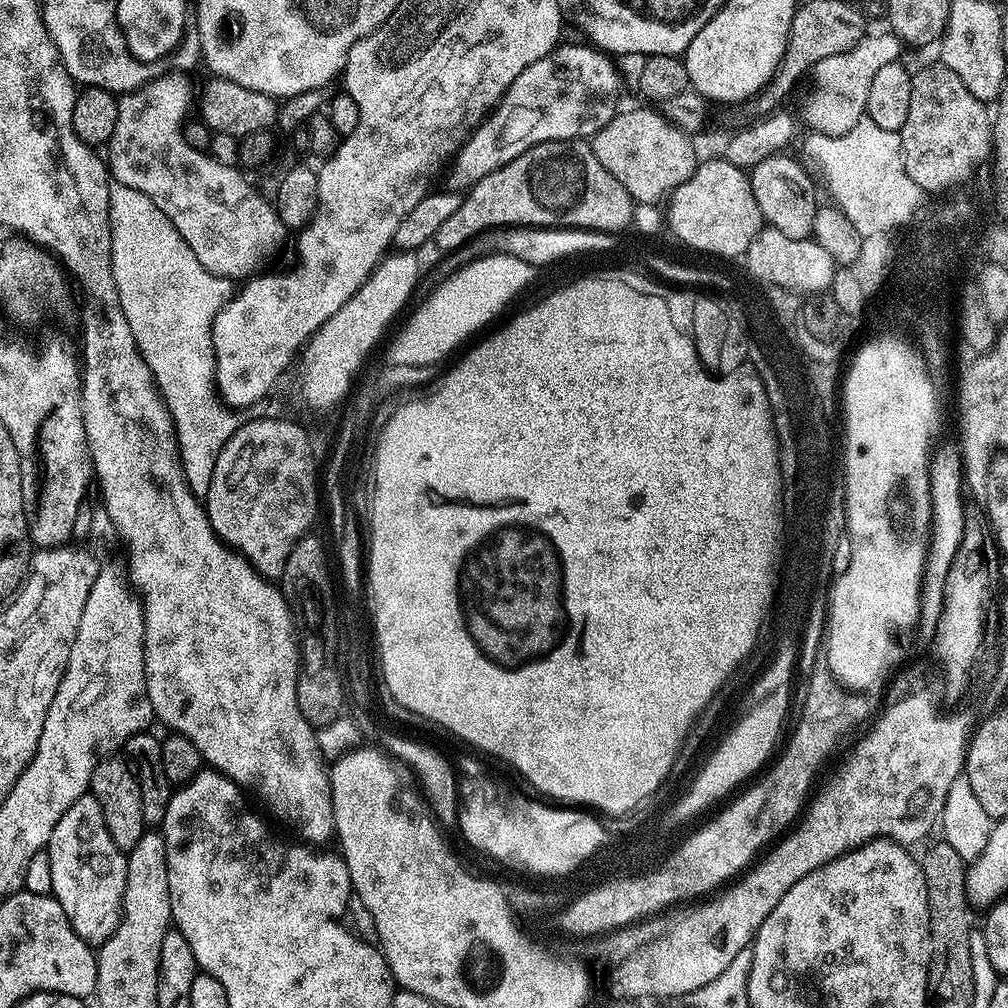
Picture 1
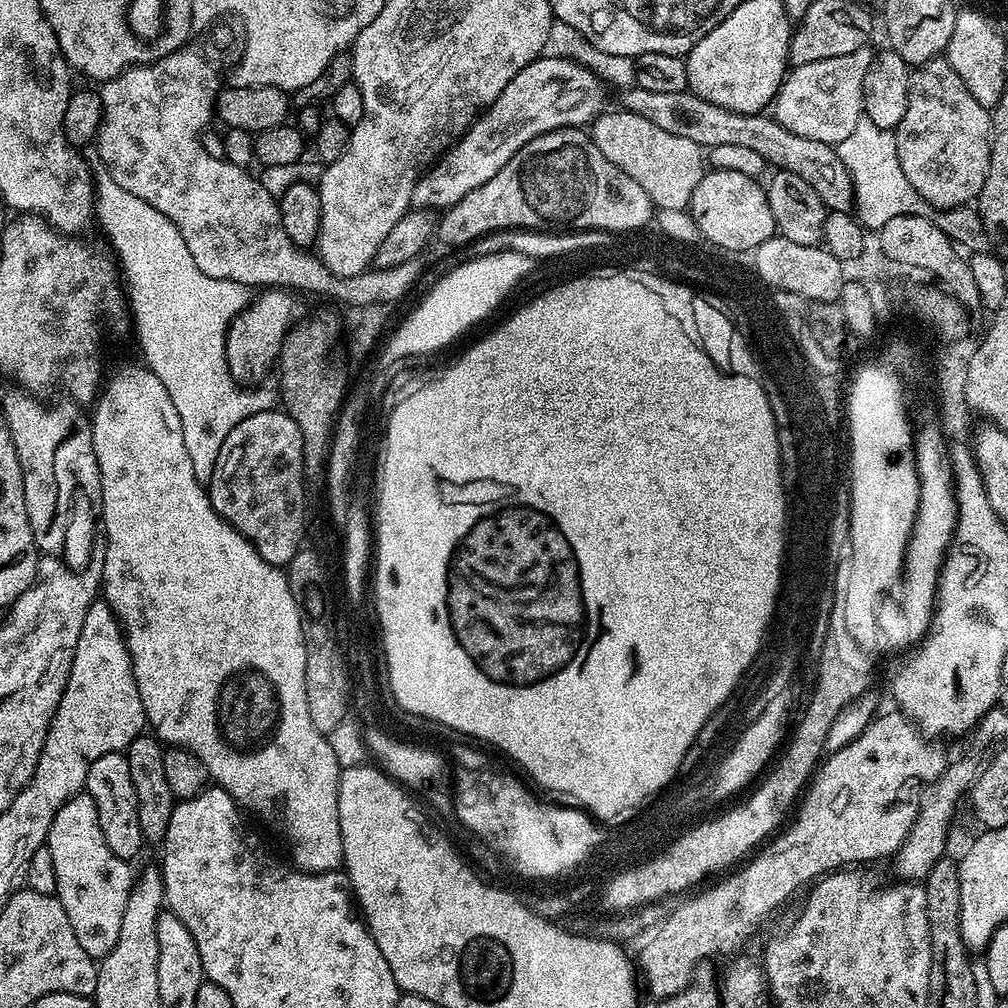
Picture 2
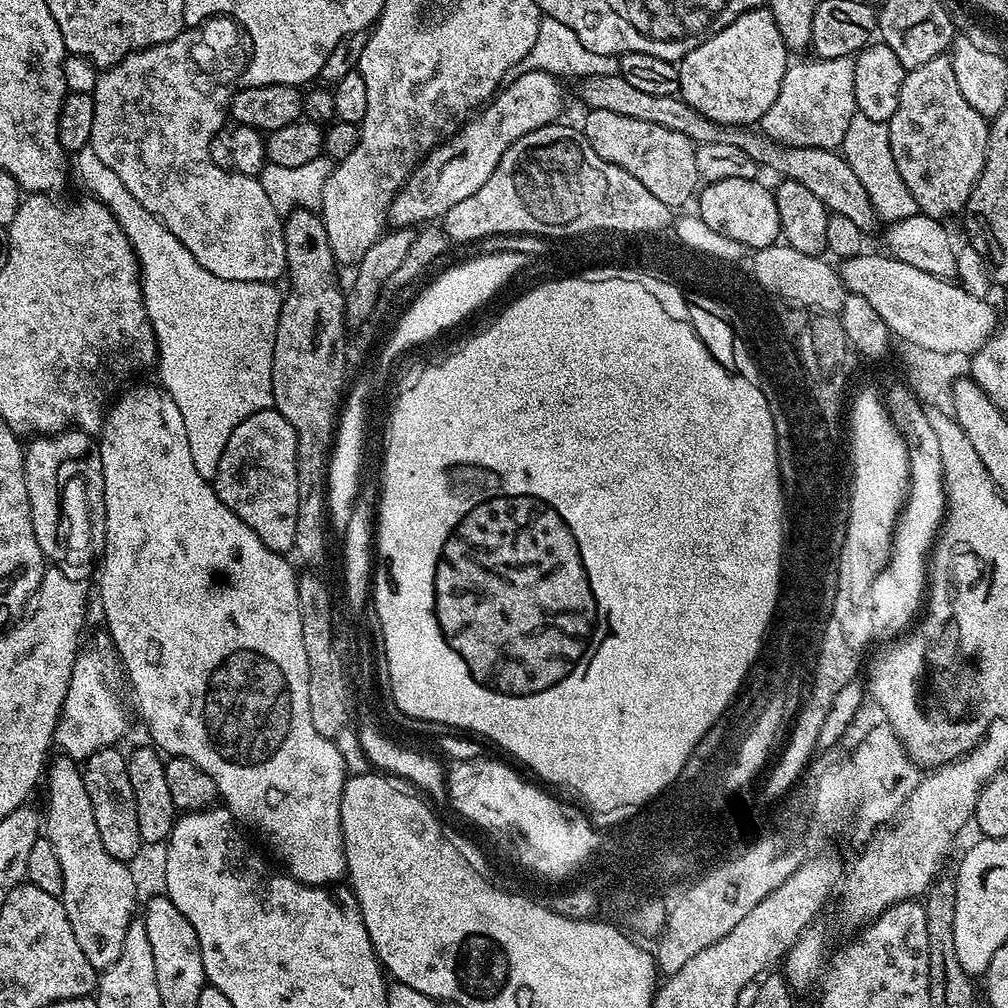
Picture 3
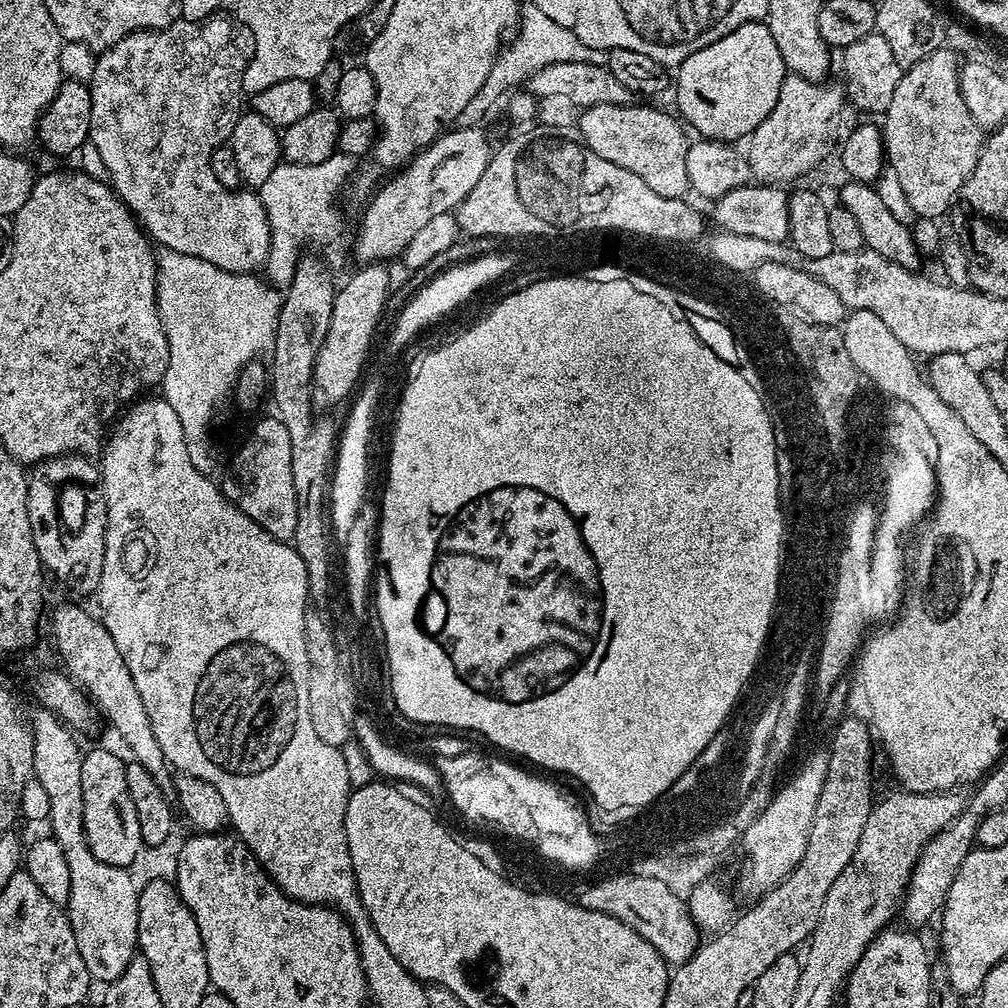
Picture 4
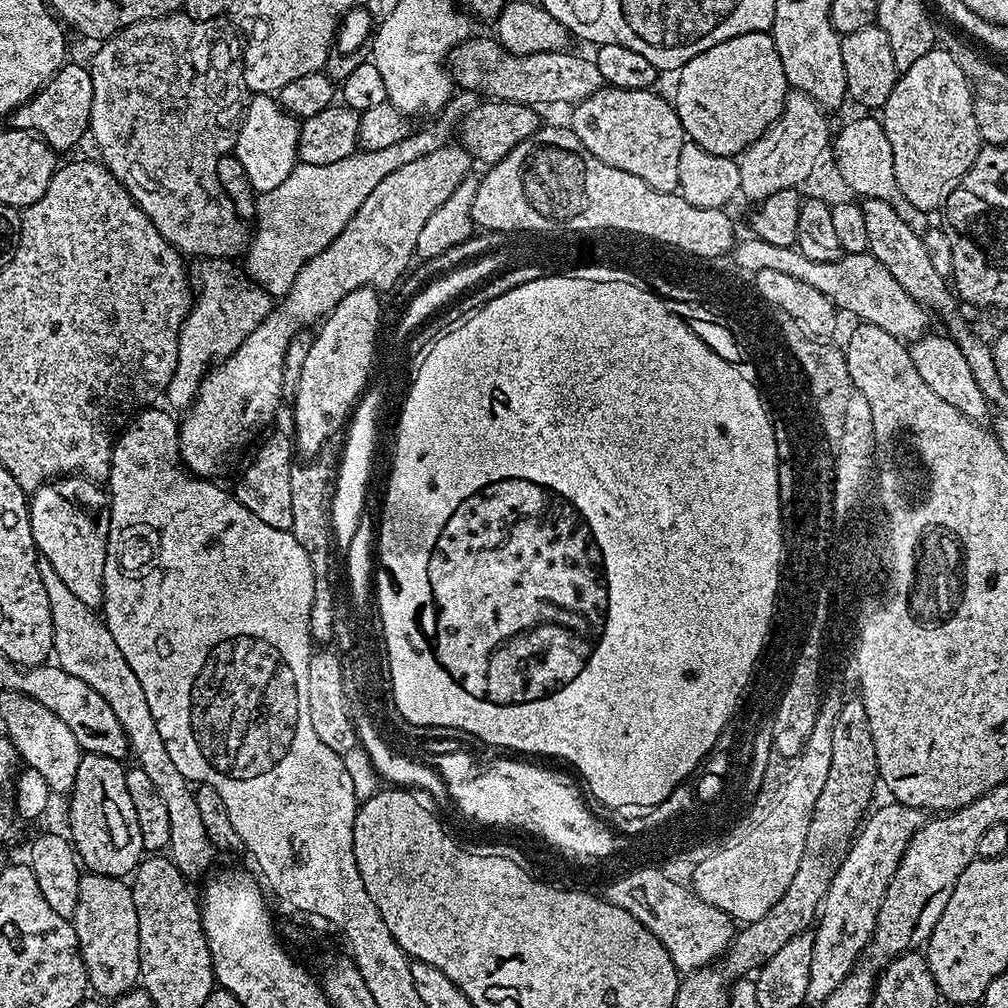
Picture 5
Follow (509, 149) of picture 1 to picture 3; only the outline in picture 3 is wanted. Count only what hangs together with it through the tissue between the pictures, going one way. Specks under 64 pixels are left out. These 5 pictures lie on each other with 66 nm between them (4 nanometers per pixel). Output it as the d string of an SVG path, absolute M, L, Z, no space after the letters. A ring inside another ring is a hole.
M521 71L519 75L520 77L518 77L517 80L509 79L506 86L501 87L499 91L497 91L496 95L492 97L487 107L485 107L483 110L477 111L475 115L473 115L471 119L465 123L464 127L461 128L459 132L453 134L453 136L451 136L449 140L445 140L443 144L439 144L439 146L434 149L433 152L429 152L428 155L424 157L422 163L418 165L414 171L412 171L410 178L406 181L406 183L403 184L403 186L401 186L400 193L398 193L398 195L396 195L396 197L392 200L392 205L388 208L387 219L391 221L395 227L406 228L409 226L420 226L424 224L422 223L423 220L430 220L426 222L439 221L446 214L446 210L450 210L450 206L455 206L457 202L462 202L462 198L470 198L470 194L474 194L486 183L486 178L490 178L490 174L494 174L494 166L498 166L498 162L502 162L502 154L506 154L508 147L514 142L518 142L518 138L522 138L530 130L538 130L547 124L555 124L561 119L560 111L562 111L564 108L564 88L560 84L563 83L561 83L557 77L553 76L551 72Z

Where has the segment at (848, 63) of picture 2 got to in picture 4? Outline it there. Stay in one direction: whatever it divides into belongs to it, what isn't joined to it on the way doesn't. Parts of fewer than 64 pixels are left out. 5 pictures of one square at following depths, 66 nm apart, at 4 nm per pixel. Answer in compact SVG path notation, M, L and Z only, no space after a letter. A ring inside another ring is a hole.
M791 74L785 75L784 81L782 82L782 90L778 90L778 102L774 102L774 110L770 110L770 114L766 114L766 118L762 123L757 126L757 128L752 131L751 136L747 137L746 145L746 155L748 158L748 166L752 171L753 177L761 184L774 184L777 186L783 185L785 182L783 180L796 180L799 176L804 176L807 174L811 168L816 168L828 155L833 152L838 144L838 136L836 140L836 123L840 120L840 111L843 110L844 104L846 108L846 93L839 83L832 84L833 82L817 82L815 80L807 80L801 76L794 76Z

